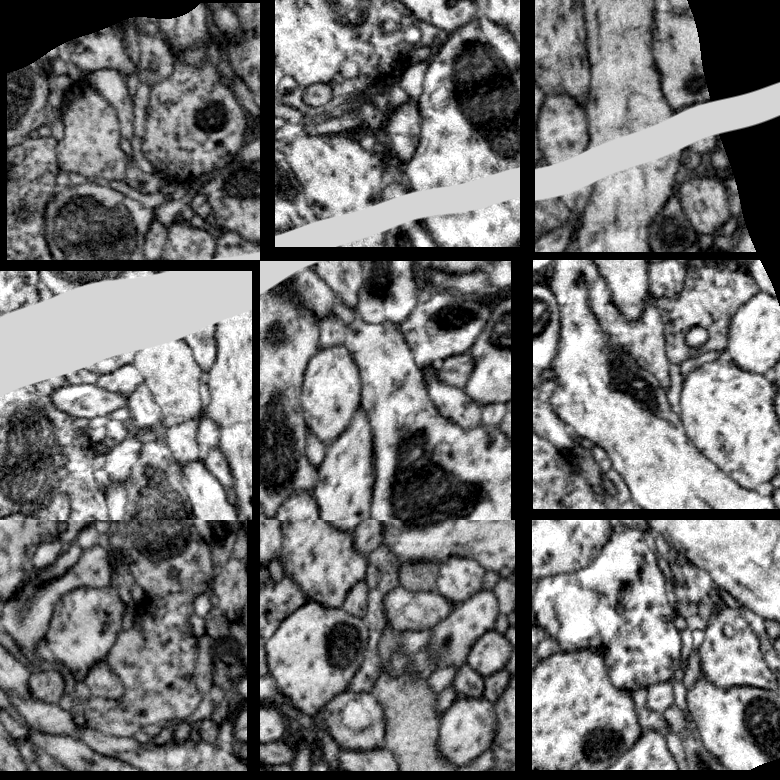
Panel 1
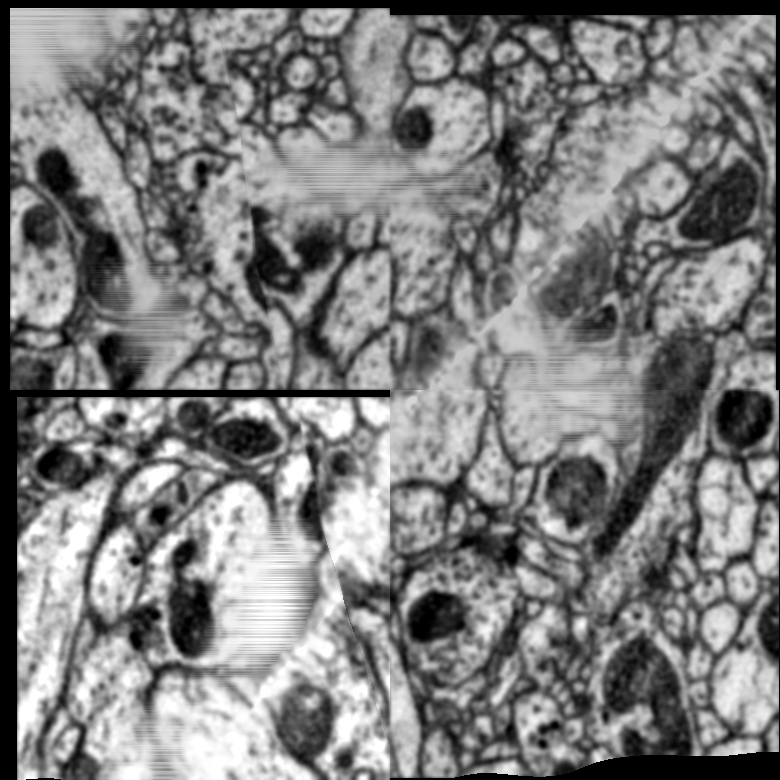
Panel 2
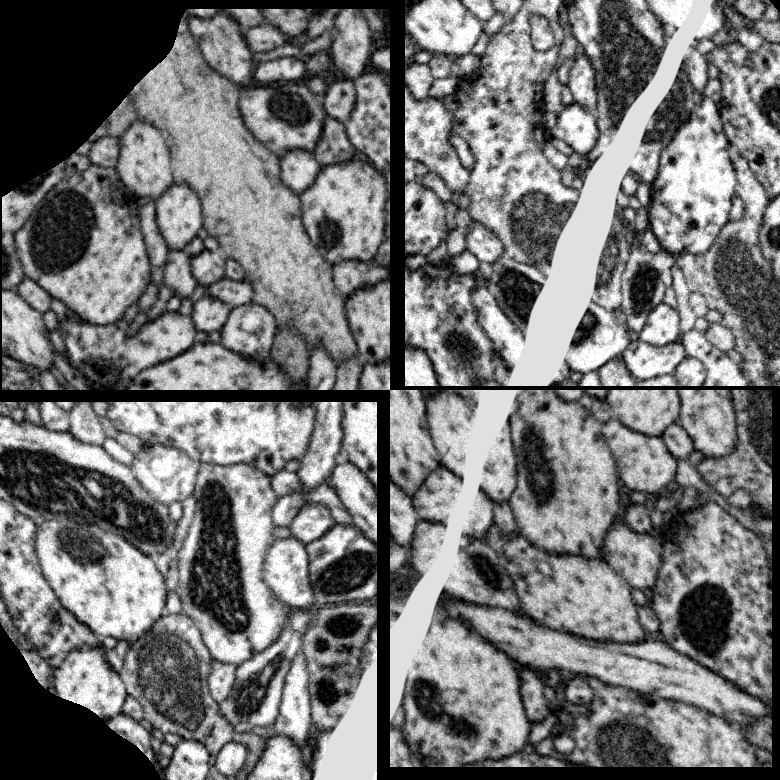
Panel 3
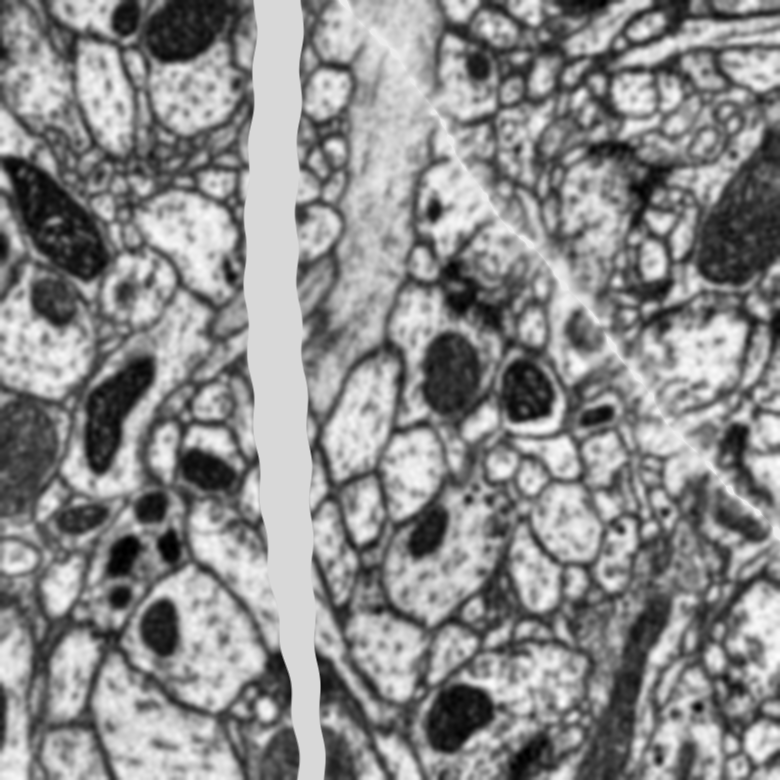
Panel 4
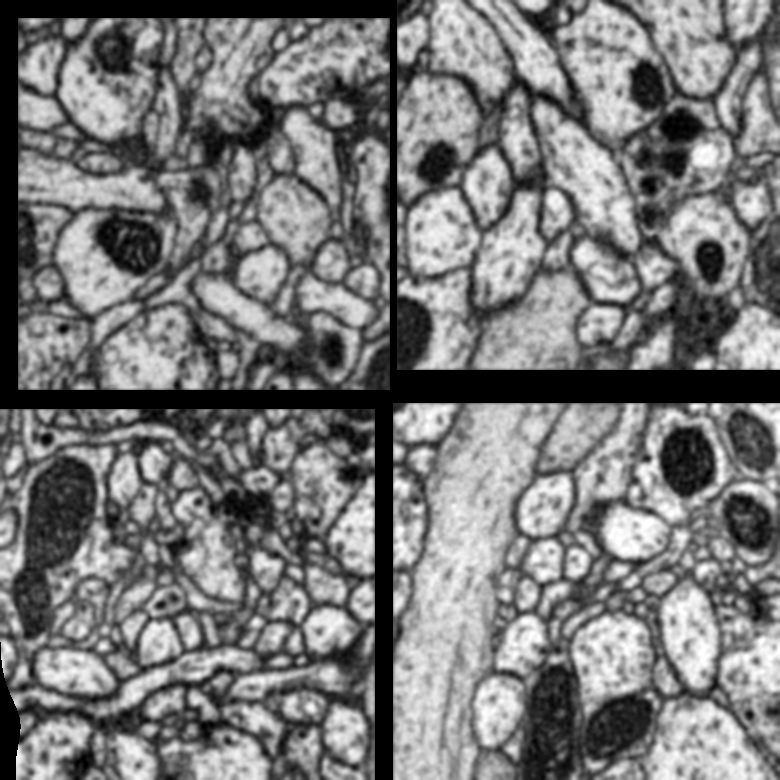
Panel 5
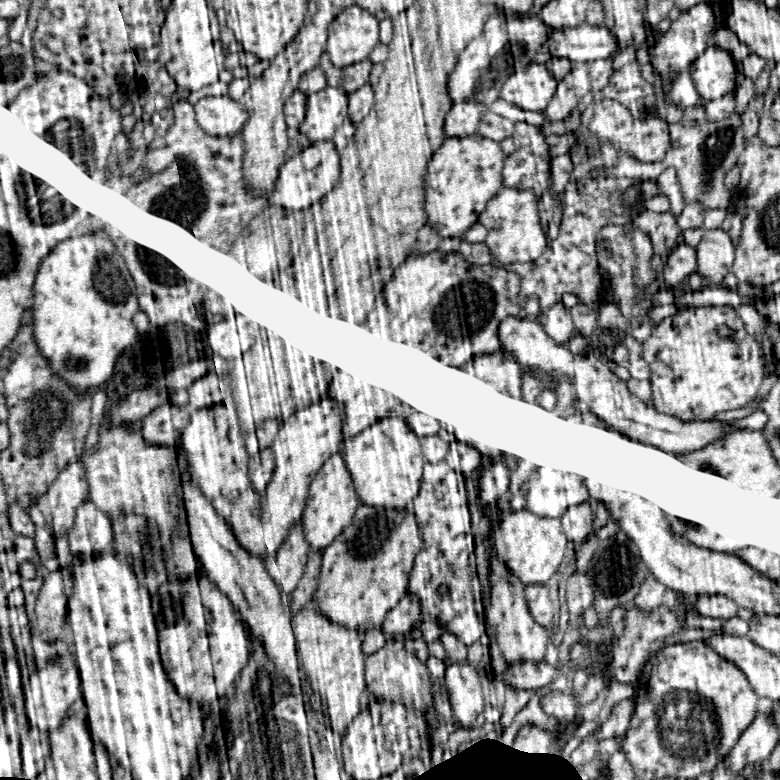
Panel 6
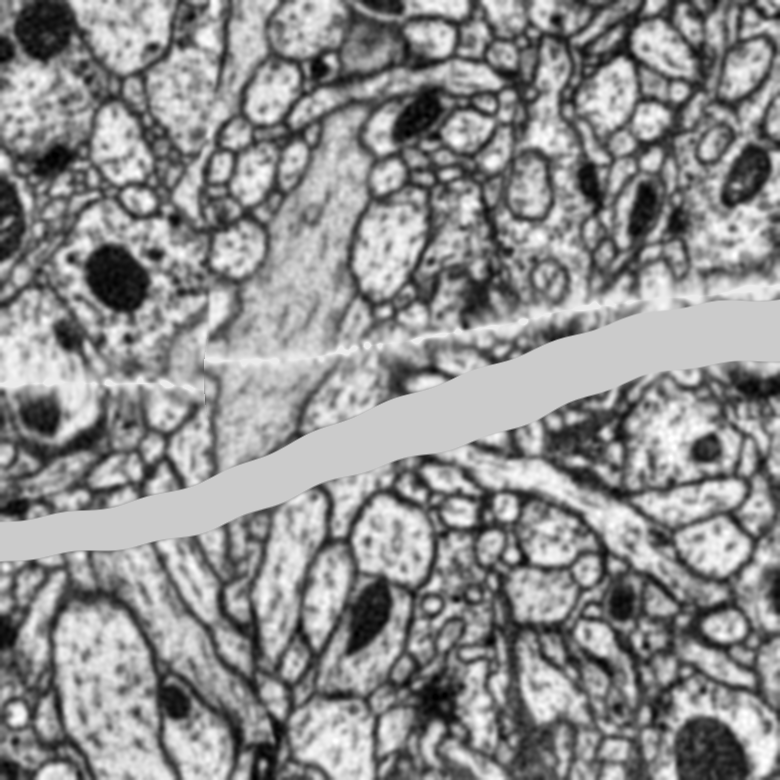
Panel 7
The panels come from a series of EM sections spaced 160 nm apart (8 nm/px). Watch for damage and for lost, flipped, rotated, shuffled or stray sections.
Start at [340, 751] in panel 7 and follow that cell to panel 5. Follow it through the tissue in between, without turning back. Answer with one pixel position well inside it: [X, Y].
[461, 42]

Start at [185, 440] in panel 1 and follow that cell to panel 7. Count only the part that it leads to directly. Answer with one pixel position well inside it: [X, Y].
[491, 542]

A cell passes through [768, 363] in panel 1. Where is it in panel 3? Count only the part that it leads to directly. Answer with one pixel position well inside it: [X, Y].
[90, 690]

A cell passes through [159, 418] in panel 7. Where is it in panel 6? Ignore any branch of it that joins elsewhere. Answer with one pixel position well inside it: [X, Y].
[211, 391]

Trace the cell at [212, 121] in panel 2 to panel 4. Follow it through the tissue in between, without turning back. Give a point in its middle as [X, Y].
[219, 183]

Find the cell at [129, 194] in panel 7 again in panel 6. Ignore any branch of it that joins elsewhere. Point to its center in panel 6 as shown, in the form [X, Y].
[221, 117]

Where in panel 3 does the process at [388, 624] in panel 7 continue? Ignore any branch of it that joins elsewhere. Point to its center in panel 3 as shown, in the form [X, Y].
[566, 496]

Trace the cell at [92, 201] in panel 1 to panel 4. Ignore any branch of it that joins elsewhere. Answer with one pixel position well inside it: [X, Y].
[612, 571]

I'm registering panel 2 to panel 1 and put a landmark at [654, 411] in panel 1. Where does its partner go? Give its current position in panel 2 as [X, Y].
[100, 274]

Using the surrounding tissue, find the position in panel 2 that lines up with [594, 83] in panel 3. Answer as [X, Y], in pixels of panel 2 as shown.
[694, 175]

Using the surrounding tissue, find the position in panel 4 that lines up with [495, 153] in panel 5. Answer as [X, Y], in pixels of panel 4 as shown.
[357, 566]

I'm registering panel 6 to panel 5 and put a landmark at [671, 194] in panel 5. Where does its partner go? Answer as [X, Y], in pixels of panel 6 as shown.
[160, 488]

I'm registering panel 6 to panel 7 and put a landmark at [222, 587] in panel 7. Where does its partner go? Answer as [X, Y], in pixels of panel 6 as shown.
[225, 513]

